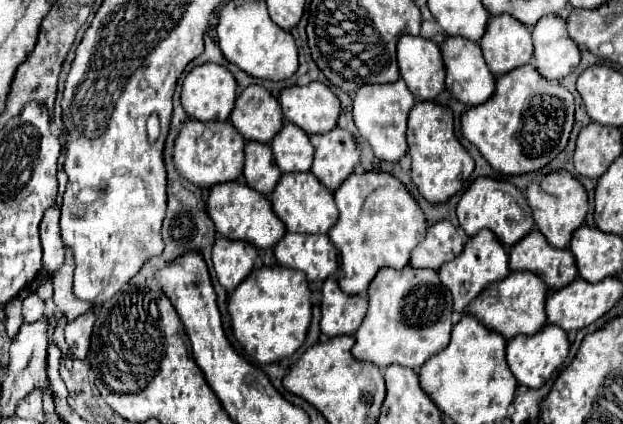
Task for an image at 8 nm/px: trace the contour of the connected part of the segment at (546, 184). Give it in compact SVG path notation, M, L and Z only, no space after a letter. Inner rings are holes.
M565 169L561 171L553 171L549 175L541 175L535 177L529 185L527 185L527 203L533 209L533 217L535 223L539 227L539 231L547 237L547 241L557 247L557 249L565 249L567 243L571 241L571 235L577 227L583 225L585 215L589 211L589 203L587 203L587 191L585 187Z

